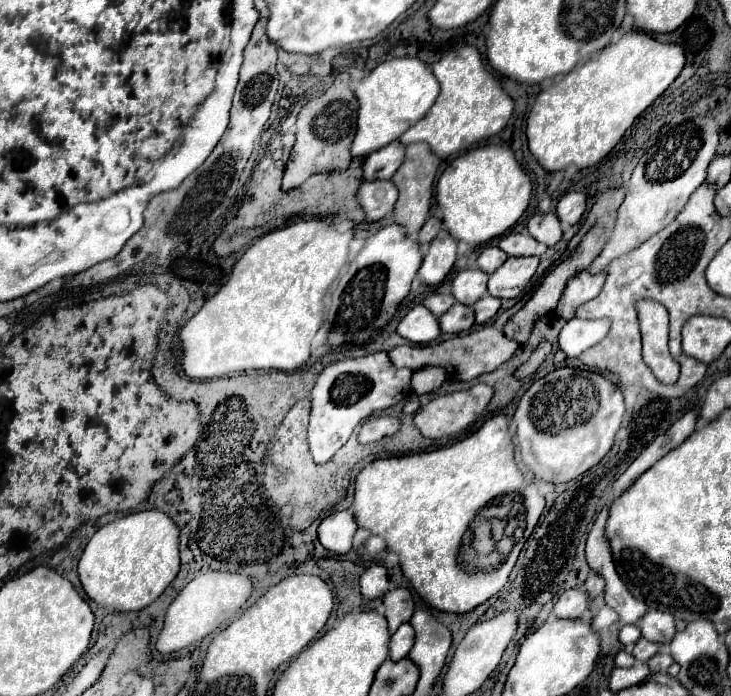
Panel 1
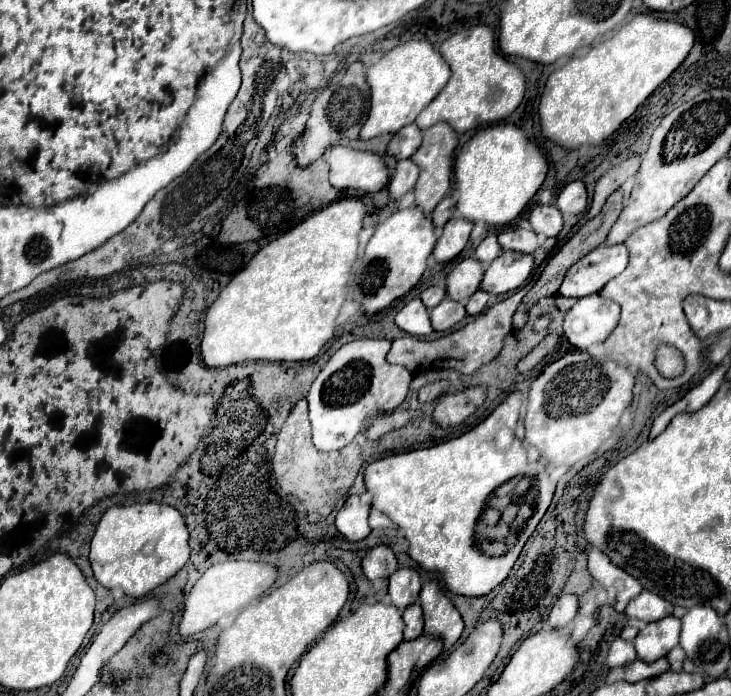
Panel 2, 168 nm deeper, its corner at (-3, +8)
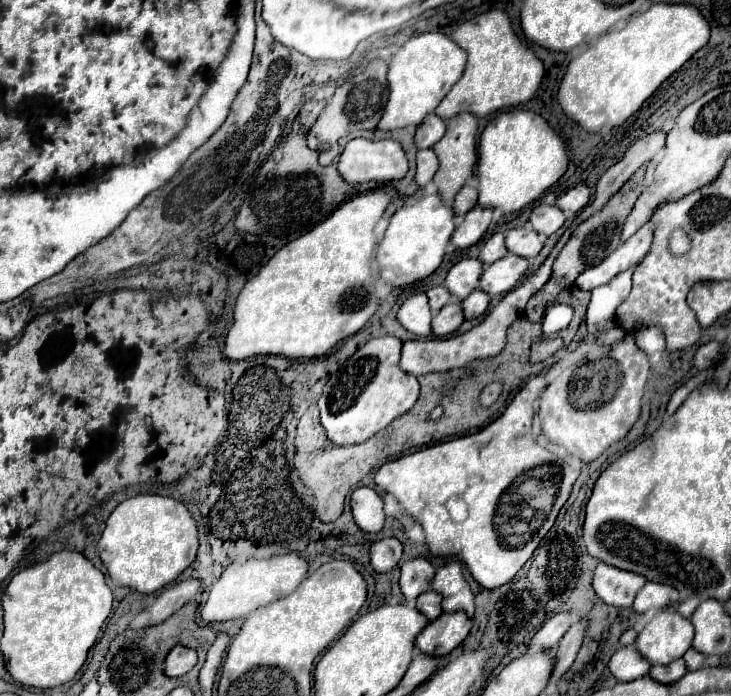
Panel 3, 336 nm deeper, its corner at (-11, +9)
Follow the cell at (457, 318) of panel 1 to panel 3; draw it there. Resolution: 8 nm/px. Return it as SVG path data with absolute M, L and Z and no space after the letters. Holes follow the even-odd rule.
M448 304L432 318L432 332L436 336L448 336L448 334L456 332L462 322L464 322L462 306L460 304Z

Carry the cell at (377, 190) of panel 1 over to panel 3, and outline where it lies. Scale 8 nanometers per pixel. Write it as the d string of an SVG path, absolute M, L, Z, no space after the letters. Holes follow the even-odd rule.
M432 148L418 150L416 162L418 162L418 168L416 168L416 182L418 182L418 186L426 186L426 184L434 178L434 174L436 174L436 170L438 170L438 166L440 166L438 156L434 154Z

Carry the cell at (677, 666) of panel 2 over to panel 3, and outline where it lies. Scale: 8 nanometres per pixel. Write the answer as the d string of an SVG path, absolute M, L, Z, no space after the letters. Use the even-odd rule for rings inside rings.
M690 648L690 650L686 650L684 660L686 660L688 670L698 670L698 668L702 668L702 666L704 666L706 656L704 656L704 654L700 654L700 652L696 652L694 648Z

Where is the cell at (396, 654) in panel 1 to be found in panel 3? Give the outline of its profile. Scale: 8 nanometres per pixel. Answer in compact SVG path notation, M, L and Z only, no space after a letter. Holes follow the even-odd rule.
M428 590L428 592L420 594L416 608L418 608L422 614L426 614L428 620L436 620L436 618L442 614L440 602L442 602L442 596L436 594L434 590Z

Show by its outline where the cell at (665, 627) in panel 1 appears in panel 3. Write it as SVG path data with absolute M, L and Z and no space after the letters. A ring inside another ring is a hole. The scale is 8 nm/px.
M646 582L640 592L636 594L636 600L632 604L632 608L640 614L650 612L650 610L664 610L666 606L678 602L678 590L668 586L668 584L660 584L660 582Z

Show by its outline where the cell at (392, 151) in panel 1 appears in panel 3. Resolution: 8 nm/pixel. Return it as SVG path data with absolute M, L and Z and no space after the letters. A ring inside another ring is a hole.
M432 112L432 114L428 114L428 118L424 118L424 122L418 126L416 146L418 146L418 148L432 148L444 134L446 134L446 122Z

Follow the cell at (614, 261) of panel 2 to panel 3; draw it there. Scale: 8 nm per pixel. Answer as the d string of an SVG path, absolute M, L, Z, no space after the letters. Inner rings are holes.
M646 222L630 240L622 242L606 260L602 260L598 266L588 268L580 278L576 280L576 286L580 290L594 290L596 286L602 286L610 282L616 274L628 270L628 266L638 264L646 252L650 250L654 238L654 224Z

